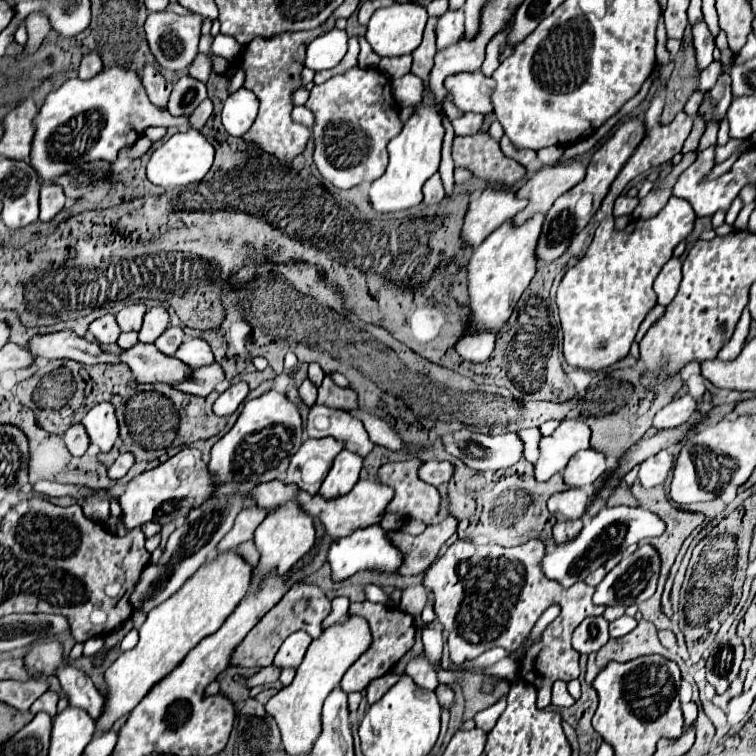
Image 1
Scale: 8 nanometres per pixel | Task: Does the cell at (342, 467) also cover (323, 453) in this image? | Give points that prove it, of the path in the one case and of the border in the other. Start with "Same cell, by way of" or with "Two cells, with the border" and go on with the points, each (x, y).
Two cells, with the border (319, 492), (322, 481), (324, 481), (328, 471), (330, 471), (334, 457), (344, 448)

